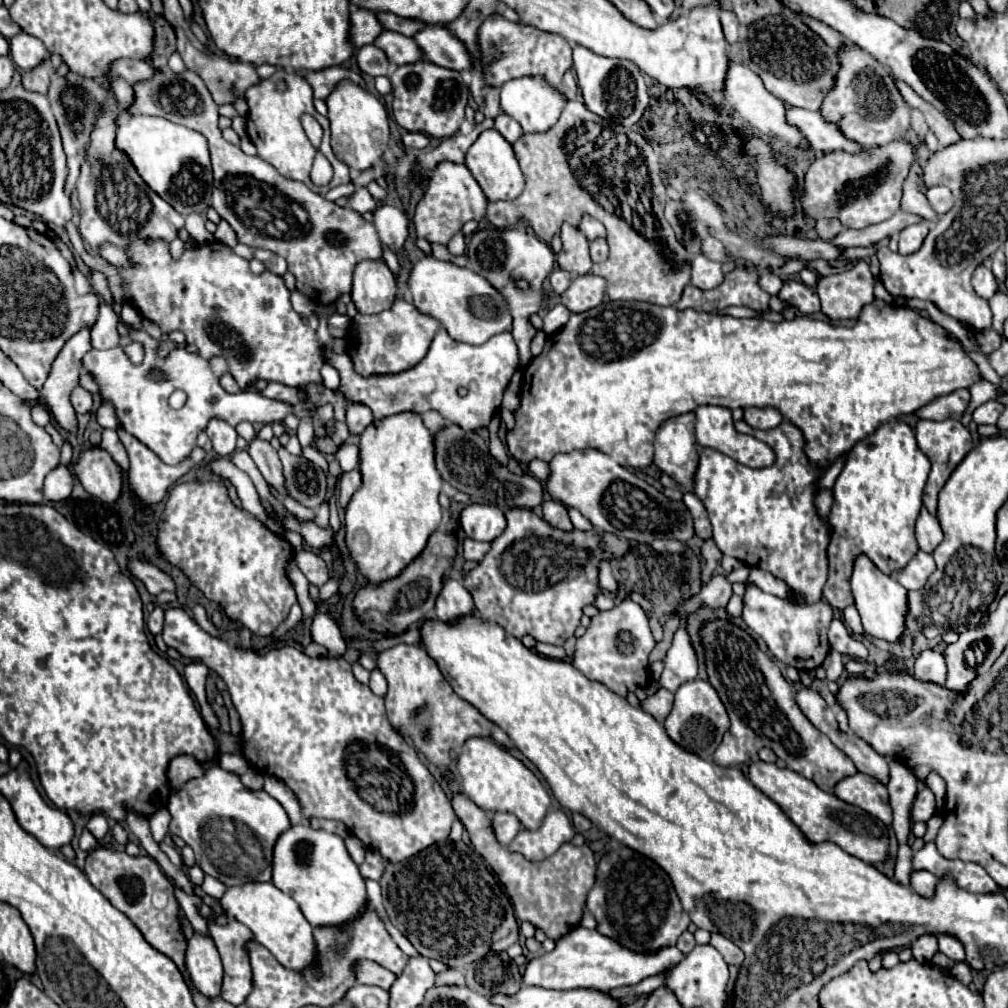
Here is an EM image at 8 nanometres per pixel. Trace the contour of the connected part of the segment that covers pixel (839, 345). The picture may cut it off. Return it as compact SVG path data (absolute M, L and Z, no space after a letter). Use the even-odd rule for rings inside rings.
M875 299L873 303L865 305L857 317L857 323L853 327L831 327L825 321L809 319L807 315L795 317L795 319L783 319L781 323L773 323L767 319L733 319L733 317L721 317L715 313L699 313L693 309L679 311L677 307L661 307L653 303L641 303L641 301L605 301L585 313L571 315L567 325L549 335L547 343L543 347L543 353L535 357L529 367L523 373L523 387L521 387L521 407L515 413L515 429L507 433L507 447L509 453L523 463L529 463L531 459L543 459L551 461L557 453L571 453L575 449L597 449L601 453L607 453L613 457L621 467L631 469L645 469L653 463L653 437L657 427L677 415L695 411L701 405L721 405L727 409L745 409L745 407L773 407L777 409L785 419L789 419L805 439L805 455L807 459L819 467L827 469L831 467L839 457L847 455L861 439L869 437L879 425L897 419L901 415L911 415L919 411L921 407L929 405L931 401L939 399L941 395L949 395L957 389L969 389L973 383L983 381L979 367L975 361L971 361L969 353L961 345L959 339L949 337L949 331L941 327L939 323L931 321L929 317L921 315L919 309L911 307L895 307L891 303L885 303L881 299Z

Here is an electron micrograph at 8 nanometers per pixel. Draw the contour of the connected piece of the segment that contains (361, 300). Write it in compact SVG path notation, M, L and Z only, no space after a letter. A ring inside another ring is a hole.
M361 261L353 273L353 303L359 313L381 313L395 301L397 287L389 267L377 261Z

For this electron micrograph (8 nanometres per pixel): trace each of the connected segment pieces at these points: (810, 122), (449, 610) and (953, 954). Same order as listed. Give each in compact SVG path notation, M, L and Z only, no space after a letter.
M785 107L785 119L789 119L789 123L793 123L793 127L801 131L801 135L805 135L805 141L815 151L829 153L835 149L845 149L857 153L863 149L861 145L845 139L835 123L823 121L817 111L805 111L801 107Z
M445 579L443 589L435 603L437 619L443 623L461 621L463 615L475 615L475 605L471 593L455 579Z
M953 935L939 937L939 951L951 957L953 961L965 961L965 947L961 947L961 941L953 939Z

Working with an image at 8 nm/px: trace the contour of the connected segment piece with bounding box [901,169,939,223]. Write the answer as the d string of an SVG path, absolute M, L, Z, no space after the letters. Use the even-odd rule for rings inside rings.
M911 169L909 177L903 183L903 199L901 199L901 211L905 213L913 213L925 221L935 223L939 219L939 215L929 207L929 201L925 199L925 195L919 191L917 187L917 171Z

